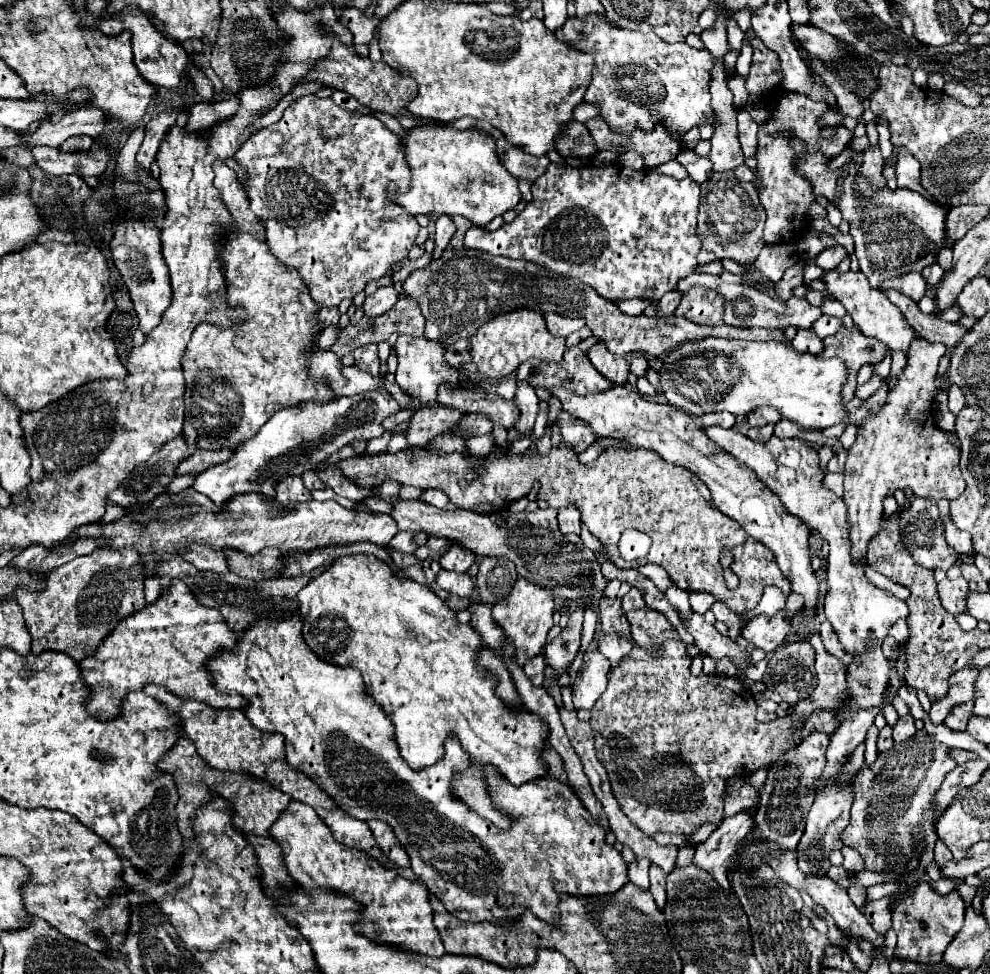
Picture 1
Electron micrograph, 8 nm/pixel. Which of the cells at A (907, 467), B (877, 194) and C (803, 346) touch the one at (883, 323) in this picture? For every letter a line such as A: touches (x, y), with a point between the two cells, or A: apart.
A: touches (911, 342)
B: touches (868, 280)
C: apart

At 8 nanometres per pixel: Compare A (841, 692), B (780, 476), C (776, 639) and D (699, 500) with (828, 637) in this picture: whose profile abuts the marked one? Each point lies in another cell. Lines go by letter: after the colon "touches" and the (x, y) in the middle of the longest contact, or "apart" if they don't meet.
A: touches (826, 649)
B: touches (840, 641)
C: apart
D: apart

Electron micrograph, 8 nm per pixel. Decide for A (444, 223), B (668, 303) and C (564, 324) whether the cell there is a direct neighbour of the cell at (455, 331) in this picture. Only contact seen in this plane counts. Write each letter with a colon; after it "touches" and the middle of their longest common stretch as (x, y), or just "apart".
A: touches (439, 256)
B: touches (665, 316)
C: touches (567, 316)

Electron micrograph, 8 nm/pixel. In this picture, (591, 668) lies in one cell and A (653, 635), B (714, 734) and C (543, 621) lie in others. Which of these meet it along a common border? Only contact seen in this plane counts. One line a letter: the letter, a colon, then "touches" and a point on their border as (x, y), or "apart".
A: apart
B: touches (604, 689)
C: apart

